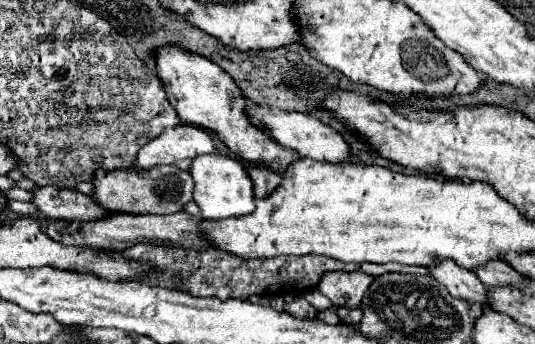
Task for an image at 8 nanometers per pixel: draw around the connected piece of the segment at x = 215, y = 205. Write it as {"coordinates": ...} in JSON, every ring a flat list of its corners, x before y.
{"coordinates":[[206,154,192,162,194,178,194,202,200,206,200,216,206,220,226,220,240,218,254,212,254,190,252,180,244,164,234,156]]}

